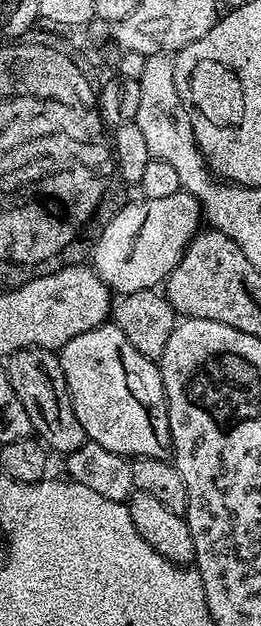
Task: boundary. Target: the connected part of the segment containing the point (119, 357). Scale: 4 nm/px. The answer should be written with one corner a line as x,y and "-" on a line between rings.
105,321
99,327
91,327
84,333
78,333
73,339
68,339
63,347
59,348
58,354
66,385
70,389
74,417
78,417
85,436
91,442
125,457
169,458
172,438
168,402
164,396
160,368
141,351
134,349
130,341
126,341
126,333
122,333
122,329
118,329
111,321

